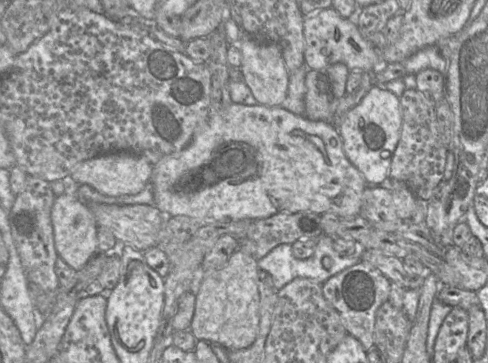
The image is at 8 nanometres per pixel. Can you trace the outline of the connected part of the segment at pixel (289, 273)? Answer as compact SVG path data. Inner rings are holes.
M323 234L317 240L317 245L313 255L305 260L297 259L294 256L292 245L280 244L274 249L272 249L265 257L258 260L258 267L260 270L264 270L271 275L273 283L278 291L296 278L307 278L319 284L324 284L328 279L330 279L334 275L342 272L343 270L351 266L360 263L361 256L364 251L364 247L361 245L358 246L358 252L356 251L353 256L343 257L335 251L333 243L334 239L332 237ZM325 256L328 256L333 260L333 265L330 269L326 269L322 265L322 259Z

